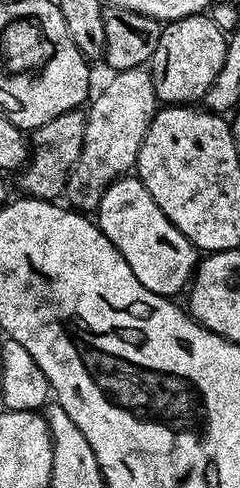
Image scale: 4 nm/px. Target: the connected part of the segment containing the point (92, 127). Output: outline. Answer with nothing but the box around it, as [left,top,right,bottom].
[65,67,159,213]

